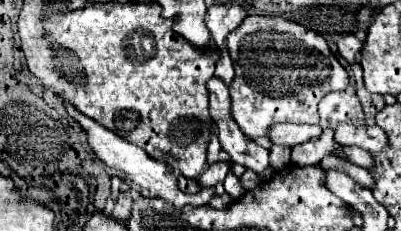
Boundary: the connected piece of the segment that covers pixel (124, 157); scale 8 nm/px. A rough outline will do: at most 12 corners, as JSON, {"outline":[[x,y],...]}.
{"outline":[[65,102],[99,160],[123,172],[131,188],[175,208],[201,207],[214,187],[177,188],[163,162],[115,136]]}

